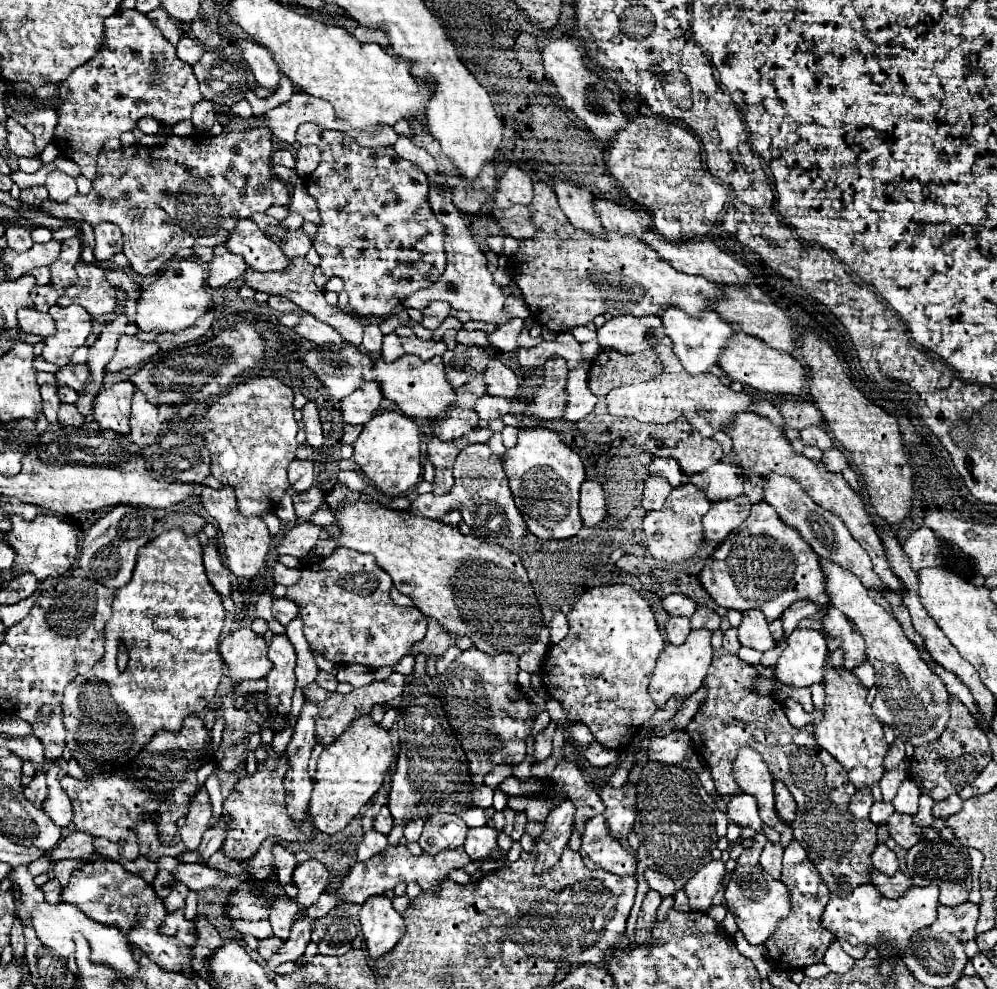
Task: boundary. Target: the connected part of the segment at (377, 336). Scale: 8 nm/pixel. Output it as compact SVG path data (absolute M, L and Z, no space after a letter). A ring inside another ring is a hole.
M367 325L365 327L365 337L363 337L363 347L369 353L379 353L383 345L383 333L379 331L379 325Z

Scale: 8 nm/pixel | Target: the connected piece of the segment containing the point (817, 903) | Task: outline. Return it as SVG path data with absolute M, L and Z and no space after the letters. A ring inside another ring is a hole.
M795 839L785 847L781 881L791 891L793 911L787 919L781 921L781 927L775 931L775 937L771 937L771 941L767 941L765 947L769 949L769 959L773 961L773 965L779 965L783 969L805 969L813 963L823 961L825 949L835 939L821 925L821 917L823 917L823 911L831 899L831 893L829 893L829 887L823 883L815 863L807 857L807 851Z

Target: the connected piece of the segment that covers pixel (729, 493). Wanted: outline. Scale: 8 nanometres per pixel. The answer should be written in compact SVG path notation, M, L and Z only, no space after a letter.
M715 463L703 473L691 477L699 489L705 491L709 501L721 501L743 495L743 471L729 463Z

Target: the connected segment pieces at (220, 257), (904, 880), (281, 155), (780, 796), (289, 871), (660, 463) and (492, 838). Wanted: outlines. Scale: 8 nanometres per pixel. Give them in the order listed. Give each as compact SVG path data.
M219 245L213 251L215 251L213 259L207 263L207 285L223 287L233 279L239 279L245 275L247 265L243 257L231 253L225 245Z
M875 871L873 877L871 877L871 881L873 881L873 885L875 885L885 897L889 897L889 899L897 899L897 897L901 897L905 891L909 891L909 889L913 887L911 877L907 877L907 875L901 873L901 871L897 871L893 877L887 877L887 875Z
M277 149L271 159L273 159L273 163L283 165L283 167L291 167L291 169L295 167L295 157L293 157L293 153L289 149Z
M775 781L775 805L777 805L779 815L783 817L783 821L791 823L795 819L797 803L795 803L793 795L789 793L789 789L783 785L783 781Z
M273 847L273 861L275 861L275 865L277 865L277 877L279 877L279 881L283 883L283 887L285 887L285 891L287 891L287 895L289 897L297 897L297 885L293 883L293 871L295 871L295 867L297 867L297 861L295 861L295 857L287 851L287 849L283 849L283 847Z
M655 457L653 463L651 463L651 467L649 467L649 473L651 473L651 475L661 475L661 477L665 477L673 487L677 487L677 485L681 485L683 481L687 481L687 479L683 477L681 469L679 469L679 463L677 463L675 459L671 459L671 457Z
M497 811L493 817L494 827L477 827L477 829L469 829L467 841L465 841L465 851L477 859L485 859L493 847L497 845L497 835L499 835L506 823L506 819L502 811Z

